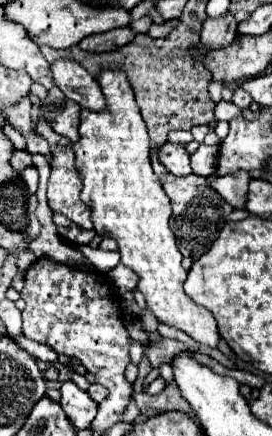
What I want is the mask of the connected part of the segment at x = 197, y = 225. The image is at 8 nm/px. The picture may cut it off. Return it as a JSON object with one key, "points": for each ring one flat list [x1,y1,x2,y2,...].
{"points":[[153,157,155,163,155,173,165,189,165,193,171,199,171,207,173,207,173,215,171,215,171,229,177,237,177,247,183,253,183,257,191,257,191,259,199,259,205,251,211,249,213,241,217,239,221,227,225,225,227,213,233,209,229,203,223,203,223,199,211,189,205,187,205,177,199,175,187,175,187,177,175,177,169,175]]}

